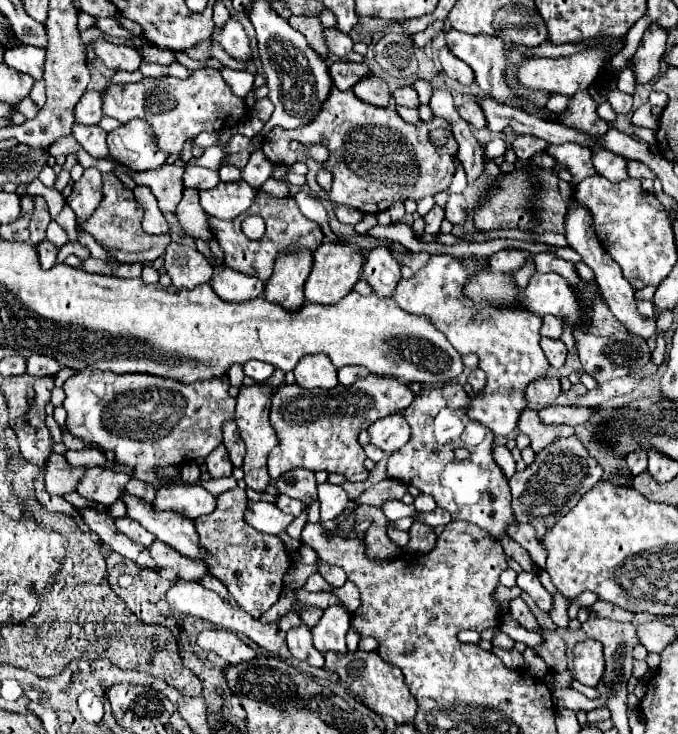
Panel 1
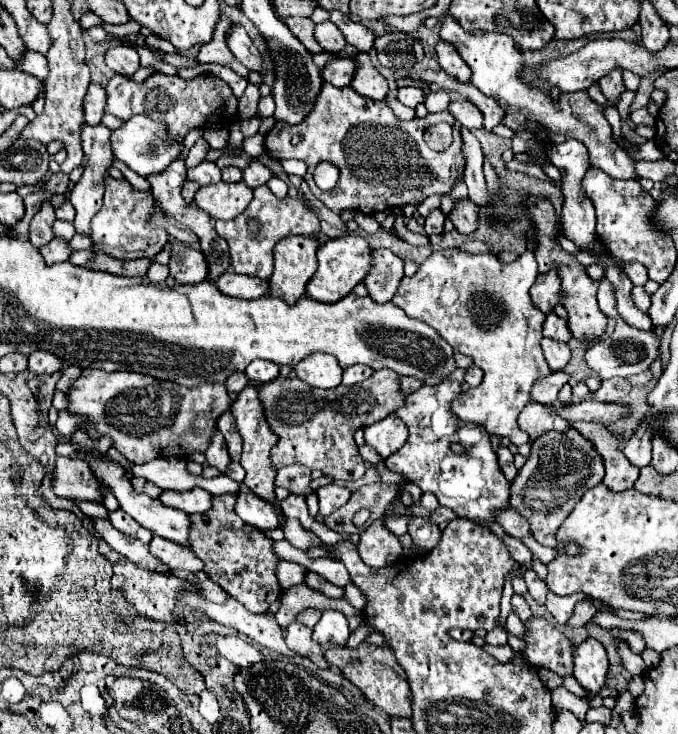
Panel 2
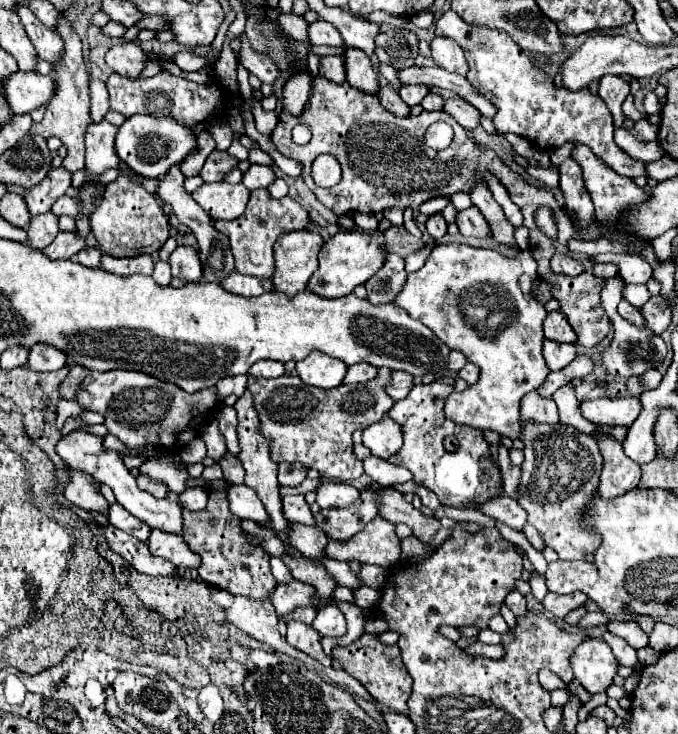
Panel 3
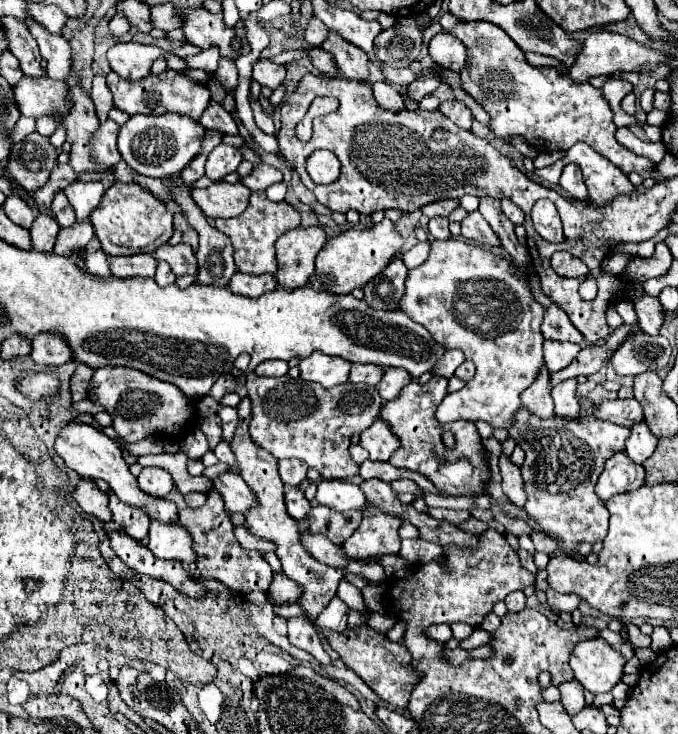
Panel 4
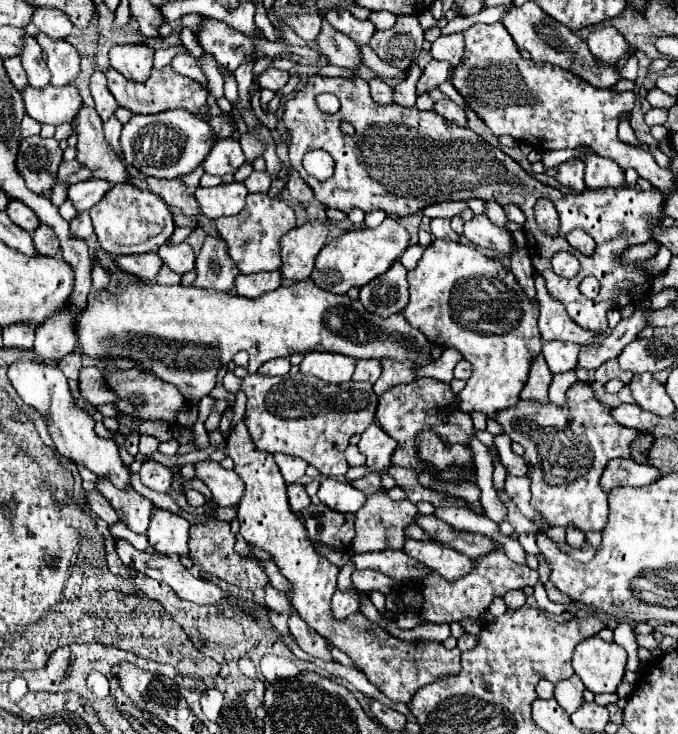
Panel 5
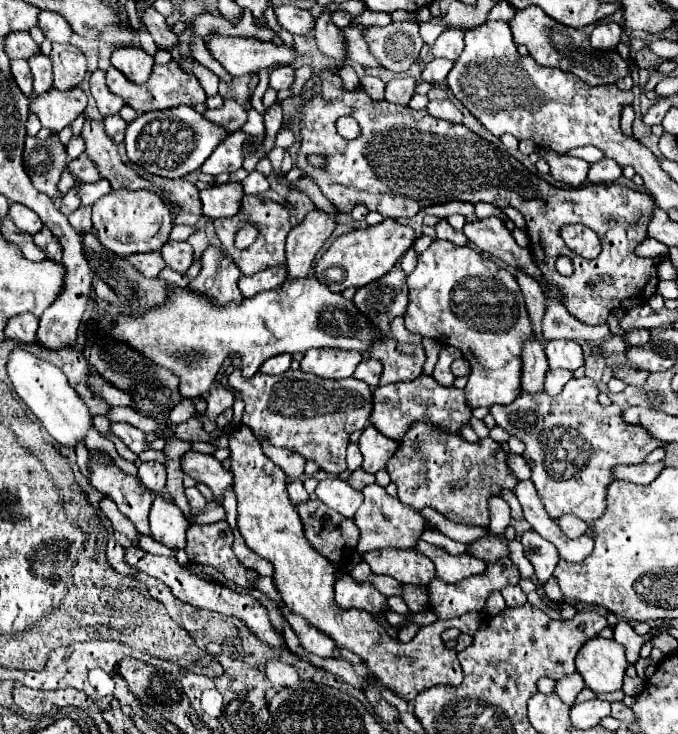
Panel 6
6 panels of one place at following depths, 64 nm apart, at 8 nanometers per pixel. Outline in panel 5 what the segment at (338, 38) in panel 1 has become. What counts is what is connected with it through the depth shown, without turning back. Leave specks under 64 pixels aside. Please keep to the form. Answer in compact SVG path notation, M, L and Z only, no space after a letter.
M300 14L286 20L286 24L306 42L316 42L316 36L322 28L322 18L318 14Z

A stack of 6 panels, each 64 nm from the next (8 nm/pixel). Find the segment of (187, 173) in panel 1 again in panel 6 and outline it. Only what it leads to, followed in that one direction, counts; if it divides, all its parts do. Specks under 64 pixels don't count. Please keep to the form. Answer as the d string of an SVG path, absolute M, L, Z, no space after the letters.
M242 130L226 136L216 150L212 152L212 156L202 164L202 172L204 174L212 174L218 176L222 172L236 172L238 168L242 168L242 160L244 160L244 152L242 152L242 142L246 140L254 140L255 142L262 142L263 136L248 136Z

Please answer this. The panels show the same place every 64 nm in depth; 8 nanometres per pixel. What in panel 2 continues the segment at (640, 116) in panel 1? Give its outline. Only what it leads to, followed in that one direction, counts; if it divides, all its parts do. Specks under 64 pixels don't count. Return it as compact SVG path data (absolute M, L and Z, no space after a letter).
M638 108L638 110L634 110L632 114L630 114L630 118L634 124L652 126L656 120L652 118L652 114L648 112L648 108Z

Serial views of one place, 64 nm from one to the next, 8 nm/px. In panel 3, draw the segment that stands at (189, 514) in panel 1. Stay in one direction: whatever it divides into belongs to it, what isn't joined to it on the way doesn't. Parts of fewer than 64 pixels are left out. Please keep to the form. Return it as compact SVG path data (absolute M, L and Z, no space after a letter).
M188 488L178 498L184 510L204 510L208 504L208 490L206 488Z

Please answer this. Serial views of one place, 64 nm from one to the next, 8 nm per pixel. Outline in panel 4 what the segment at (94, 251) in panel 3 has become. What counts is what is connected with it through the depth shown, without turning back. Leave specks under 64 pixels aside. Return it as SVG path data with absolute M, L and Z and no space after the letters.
M102 250L84 252L84 268L86 268L90 274L96 274L96 276L110 276L108 256L106 256Z

